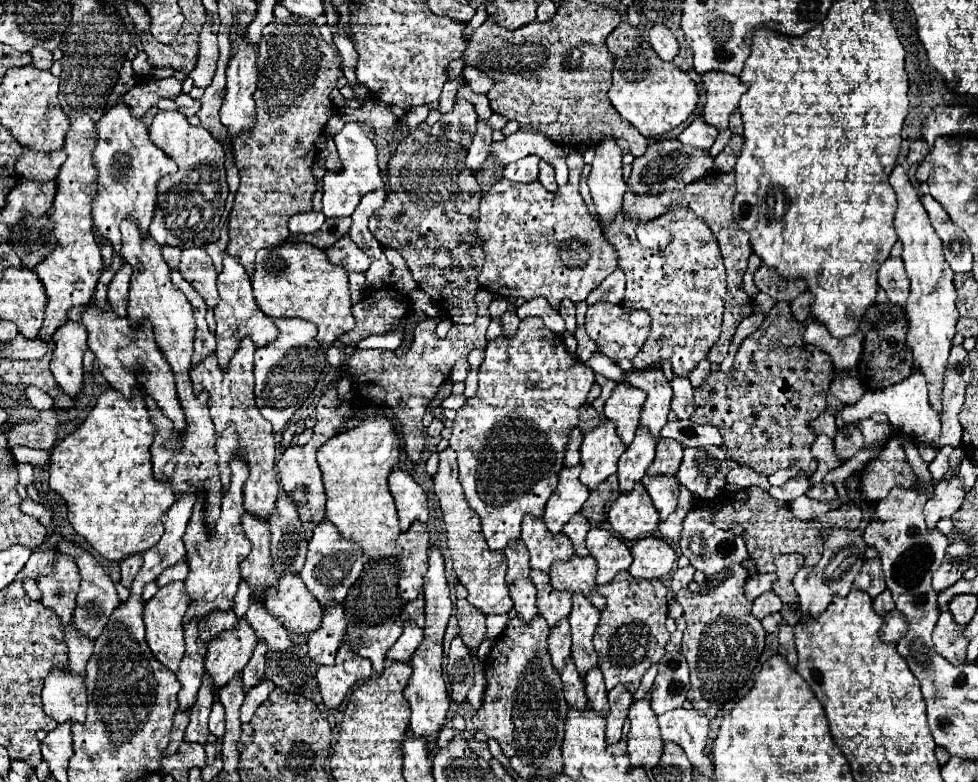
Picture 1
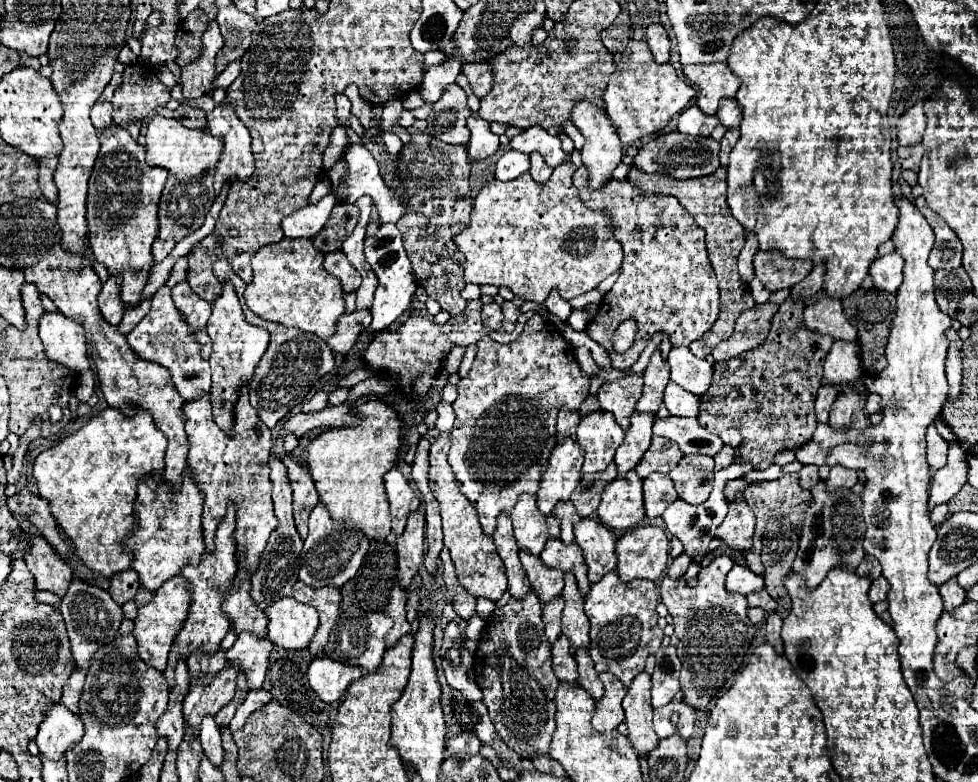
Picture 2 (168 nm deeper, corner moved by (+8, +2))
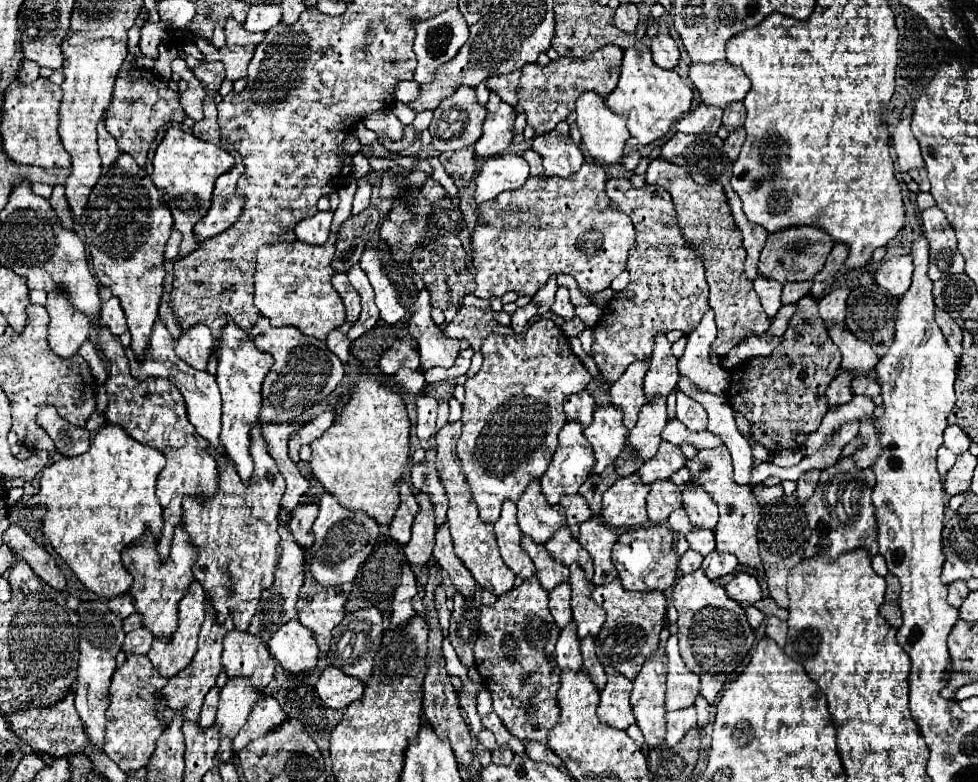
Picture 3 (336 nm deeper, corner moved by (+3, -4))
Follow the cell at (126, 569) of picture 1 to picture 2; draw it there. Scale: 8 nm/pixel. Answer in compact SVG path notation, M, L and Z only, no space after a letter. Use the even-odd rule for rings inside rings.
M124 570L124 572L110 578L108 592L114 598L114 602L126 604L128 600L134 598L138 588L140 588L140 582L138 582L138 576L134 574L134 570Z

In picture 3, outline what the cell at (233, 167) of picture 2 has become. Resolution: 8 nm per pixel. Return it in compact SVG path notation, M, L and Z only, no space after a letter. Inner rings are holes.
M229 146L229 152L235 156L235 166L221 174L215 182L215 190L213 190L213 204L207 212L205 218L201 218L197 222L197 240L203 242L211 236L217 236L219 232L223 232L225 228L229 228L237 218L239 212L245 204L245 196L237 196L235 188L237 188L237 180L241 178L243 168L243 160L241 154L237 154L237 150L233 146Z

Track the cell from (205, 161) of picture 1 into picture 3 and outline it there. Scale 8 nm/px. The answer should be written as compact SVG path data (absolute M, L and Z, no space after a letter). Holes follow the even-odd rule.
M169 128L163 140L159 142L155 150L155 158L153 158L151 178L153 178L153 184L157 184L157 188L165 190L165 202L173 214L175 228L183 236L181 246L179 246L181 258L189 256L197 248L195 224L197 220L201 220L201 216L205 216L205 212L209 212L209 206L211 206L209 200L213 196L215 180L223 172L227 172L233 164L235 160L227 150L223 150L217 144L203 142L189 132L183 132L181 128Z

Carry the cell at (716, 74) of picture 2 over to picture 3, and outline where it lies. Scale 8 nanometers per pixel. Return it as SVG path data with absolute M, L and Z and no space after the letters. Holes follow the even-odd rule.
M727 60L711 64L691 64L689 82L701 92L701 100L707 106L725 108L729 102L743 100L751 82L741 68L735 68Z

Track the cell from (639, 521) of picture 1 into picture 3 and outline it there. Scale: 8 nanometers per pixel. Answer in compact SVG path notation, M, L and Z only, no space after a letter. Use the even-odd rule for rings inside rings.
M637 474L619 478L605 494L601 516L607 526L613 528L635 528L649 522L645 510L645 498L649 486L641 482Z

